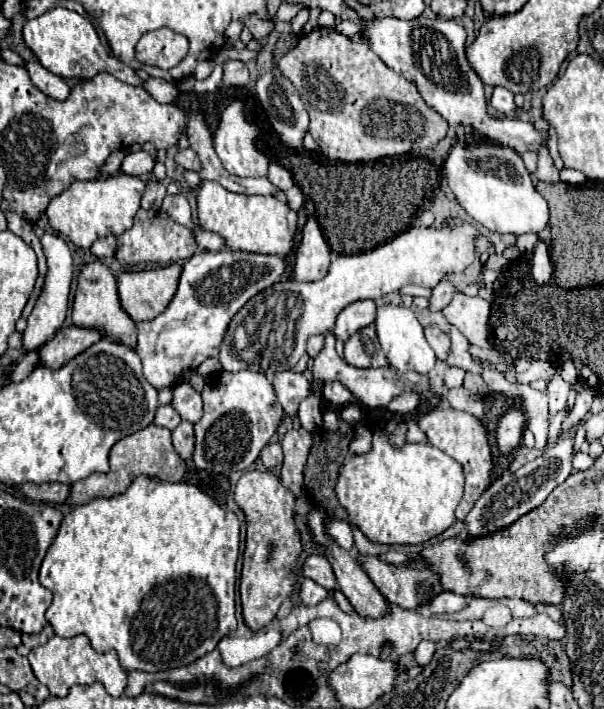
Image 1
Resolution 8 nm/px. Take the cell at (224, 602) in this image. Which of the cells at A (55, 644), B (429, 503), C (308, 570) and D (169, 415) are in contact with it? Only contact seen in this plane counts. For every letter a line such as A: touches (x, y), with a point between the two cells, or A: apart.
A: touches (93, 648)
B: apart
C: apart
D: apart

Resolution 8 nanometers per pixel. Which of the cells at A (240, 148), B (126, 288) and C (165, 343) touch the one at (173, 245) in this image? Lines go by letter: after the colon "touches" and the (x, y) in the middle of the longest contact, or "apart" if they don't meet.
A: apart
B: touches (170, 263)
C: touches (190, 256)

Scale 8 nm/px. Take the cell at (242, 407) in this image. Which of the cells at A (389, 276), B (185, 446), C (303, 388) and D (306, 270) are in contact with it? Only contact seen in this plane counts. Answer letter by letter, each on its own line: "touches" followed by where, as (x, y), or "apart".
A: touches (248, 370)
B: touches (194, 445)
C: touches (277, 397)
D: apart

